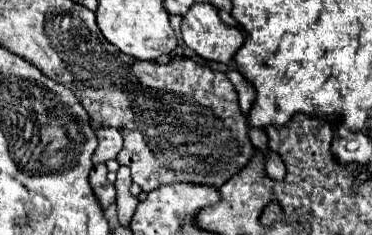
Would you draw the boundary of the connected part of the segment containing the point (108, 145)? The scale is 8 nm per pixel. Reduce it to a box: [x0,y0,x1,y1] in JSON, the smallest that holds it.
[93,127,123,163]

